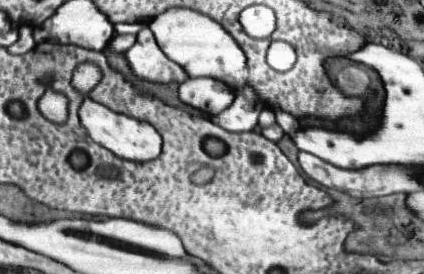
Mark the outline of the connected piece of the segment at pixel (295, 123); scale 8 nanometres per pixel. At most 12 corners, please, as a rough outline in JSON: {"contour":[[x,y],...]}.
{"contour":[[273,108],[279,126],[285,134],[299,128],[299,120],[293,114]]}

